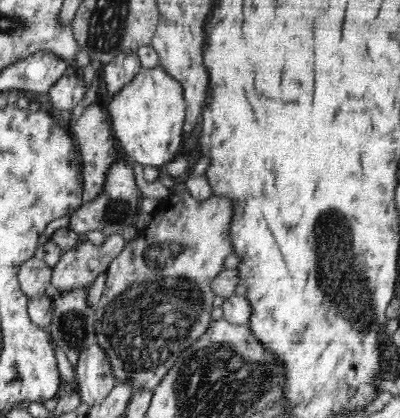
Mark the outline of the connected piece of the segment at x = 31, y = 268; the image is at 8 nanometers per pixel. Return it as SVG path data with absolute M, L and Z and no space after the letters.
M32 256L18 267L17 275L22 292L29 299L34 297L44 297L46 288L51 284L51 268L44 260Z

